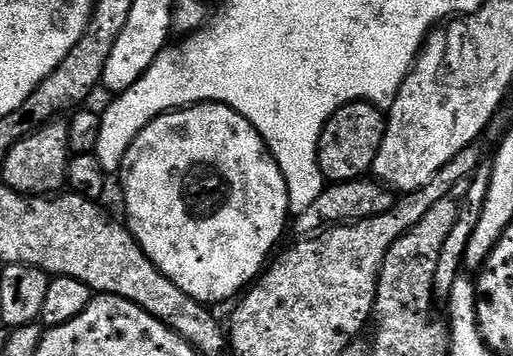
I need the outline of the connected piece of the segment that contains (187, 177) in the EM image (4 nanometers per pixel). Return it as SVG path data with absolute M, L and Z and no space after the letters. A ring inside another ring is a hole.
M213 103L197 104L189 108L162 113L136 135L135 141L128 147L128 151L123 157L121 168L125 170L125 173L127 169L130 169L126 173L126 186L122 189L123 195L126 196L127 218L125 217L125 220L128 222L128 228L140 243L144 255L148 255L148 259L152 259L152 263L156 263L160 272L168 275L168 279L172 279L172 283L176 283L176 287L180 287L180 291L192 295L192 299L196 299L201 305L218 307L221 301L231 300L230 302L233 302L247 286L257 281L263 270L267 268L268 262L275 252L274 244L281 239L282 232L286 229L286 217L291 216L290 200L288 199L288 187L284 183L284 175L280 171L276 159L268 151L268 147L256 127L244 115L238 114L236 110L230 109L226 104Z

